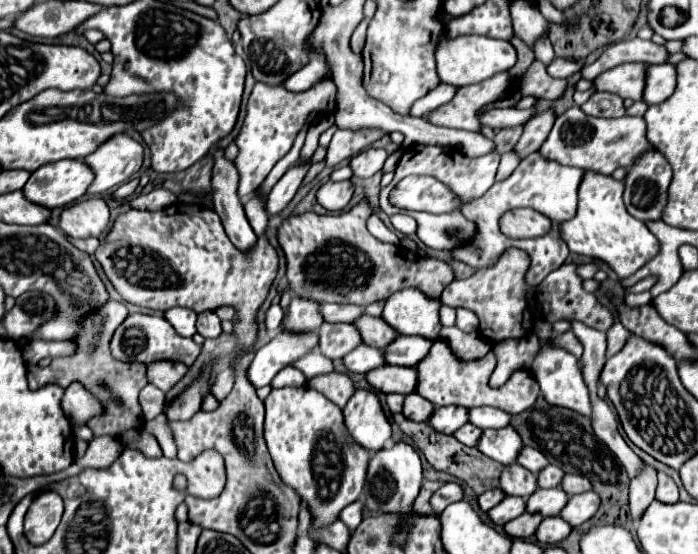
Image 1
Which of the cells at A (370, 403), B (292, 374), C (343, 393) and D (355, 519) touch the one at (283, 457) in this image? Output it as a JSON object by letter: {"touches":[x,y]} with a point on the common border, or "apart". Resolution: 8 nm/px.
{"A":{"touches":[351,436]},"B":{"touches":[290,386]},"C":{"touches":[325,396]},"D":{"touches":[346,506]}}

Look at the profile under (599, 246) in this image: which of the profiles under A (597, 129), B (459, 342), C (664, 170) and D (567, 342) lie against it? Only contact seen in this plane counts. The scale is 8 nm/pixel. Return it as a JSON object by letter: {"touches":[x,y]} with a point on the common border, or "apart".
{"A":{"touches":[598,172]},"B":"apart","C":{"touches":[626,206]},"D":"apart"}

